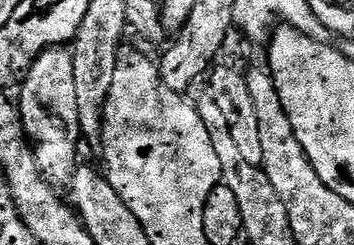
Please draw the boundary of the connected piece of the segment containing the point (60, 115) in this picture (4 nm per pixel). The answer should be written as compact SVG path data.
M67 48L41 52L41 56L37 56L37 60L28 68L17 97L19 119L23 121L23 130L27 133L31 151L35 153L37 168L44 180L56 188L68 185L77 165L75 157L79 154L81 143L71 53Z

